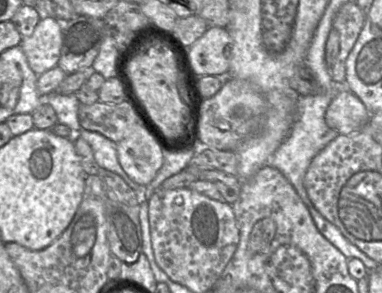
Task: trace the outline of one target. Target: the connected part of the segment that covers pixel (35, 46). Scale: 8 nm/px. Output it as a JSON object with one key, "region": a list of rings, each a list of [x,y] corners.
{"region":[[[53,17],[41,18],[33,34],[22,38],[20,47],[37,76],[57,67],[62,47],[61,22]]]}

